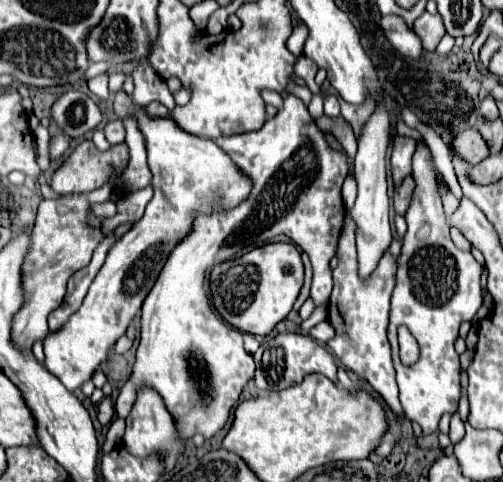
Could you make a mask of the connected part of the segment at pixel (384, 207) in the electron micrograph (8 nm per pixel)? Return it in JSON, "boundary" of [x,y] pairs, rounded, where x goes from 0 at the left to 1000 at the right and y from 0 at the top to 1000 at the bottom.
{"boundary":[[[757,222],[734,243],[718,272],[714,309],[706,322],[706,376],[710,376],[710,413],[698,429],[698,454],[710,471],[710,546],[714,546],[714,575],[726,583],[734,566],[750,558],[757,529],[777,508],[777,467],[773,467],[773,409],[769,409],[769,359],[765,359],[765,313],[773,297],[777,272],[777,243]]]}

